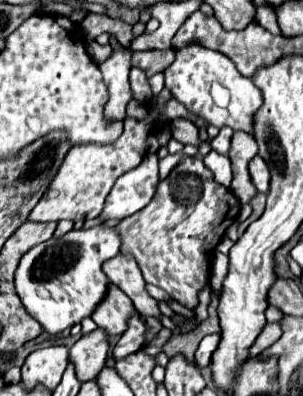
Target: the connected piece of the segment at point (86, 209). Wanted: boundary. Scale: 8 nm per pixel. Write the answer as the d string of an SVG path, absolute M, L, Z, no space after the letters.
M174 97L170 101L166 101L164 107L160 107L160 109L154 109L152 103L146 103L146 109L148 109L146 119L132 119L132 117L124 119L124 133L114 143L110 143L110 145L84 143L84 145L72 147L68 151L68 155L64 157L64 163L60 165L48 191L44 193L40 203L32 209L30 221L62 221L62 219L82 221L82 219L98 217L104 209L106 195L110 193L114 181L122 173L126 173L126 171L130 171L142 163L142 159L146 155L146 139L152 131L156 131L160 127L160 123L170 123L170 121L182 117L182 119L192 121L198 129L204 129L208 125L202 117L192 115Z

